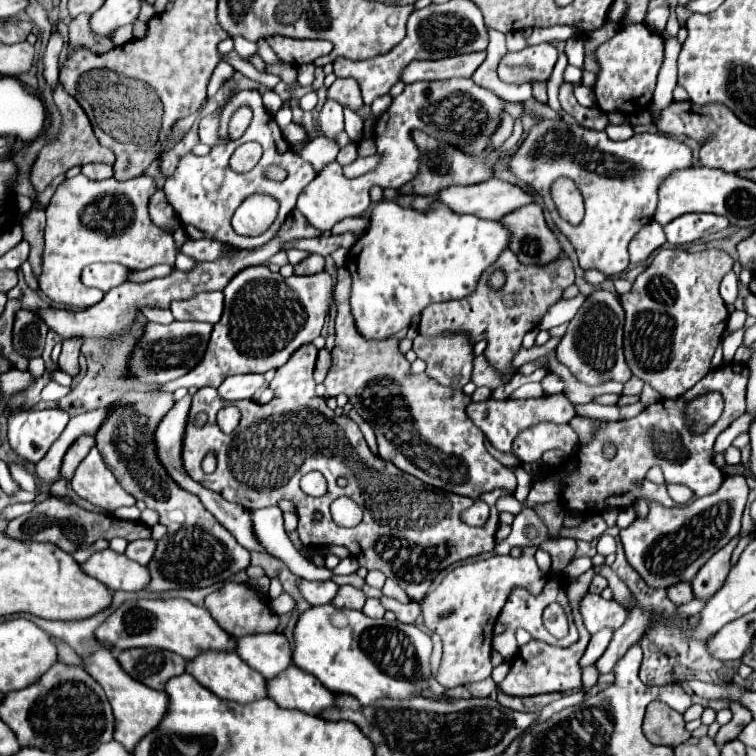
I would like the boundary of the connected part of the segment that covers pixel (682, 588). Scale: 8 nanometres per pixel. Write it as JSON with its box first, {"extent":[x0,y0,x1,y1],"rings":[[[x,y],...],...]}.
{"extent":[668,582,694,606],"rings":[[[678,582],[678,584],[674,584],[674,586],[668,588],[668,598],[670,598],[676,606],[680,606],[680,602],[690,602],[690,600],[694,598],[692,586],[690,586],[688,582]]]}

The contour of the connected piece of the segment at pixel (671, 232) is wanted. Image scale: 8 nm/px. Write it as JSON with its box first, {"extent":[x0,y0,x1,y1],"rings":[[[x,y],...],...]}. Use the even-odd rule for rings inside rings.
{"extent":[664,214,728,244],"rings":[[[684,214],[664,226],[670,244],[686,244],[724,230],[728,222],[716,214]]]}

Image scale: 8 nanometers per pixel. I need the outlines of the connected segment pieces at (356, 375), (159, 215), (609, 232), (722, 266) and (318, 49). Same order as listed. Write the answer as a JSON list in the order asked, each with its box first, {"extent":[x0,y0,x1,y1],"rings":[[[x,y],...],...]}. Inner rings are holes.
[{"extent":[324,267,516,498],"rings":[[[346,267],[338,268],[334,304],[336,304],[336,344],[332,348],[332,368],[324,380],[326,394],[348,394],[354,408],[376,432],[378,454],[392,460],[400,470],[420,478],[440,490],[460,496],[478,498],[482,492],[502,488],[516,490],[516,476],[512,470],[494,460],[484,446],[484,432],[468,418],[466,406],[470,396],[440,386],[428,374],[412,374],[410,362],[398,352],[399,340],[364,340],[356,330],[352,310],[348,304],[352,276]]]},{"extent":[148,188,178,232],"rings":[[[162,188],[150,198],[148,210],[150,210],[150,218],[158,224],[158,228],[162,228],[162,230],[172,228],[172,232],[178,230],[175,211],[166,204],[166,194]]]},{"extent":[510,118,692,276],"rings":[[[540,118],[536,122],[536,126],[530,130],[528,138],[522,142],[516,156],[512,156],[512,160],[510,160],[510,170],[518,176],[518,180],[522,184],[530,186],[534,192],[538,192],[544,198],[546,210],[552,214],[555,227],[576,248],[580,266],[584,270],[598,270],[606,276],[620,274],[628,268],[628,264],[630,264],[628,242],[634,238],[634,234],[644,224],[650,222],[652,214],[656,212],[660,182],[664,182],[664,178],[668,178],[668,174],[672,174],[676,170],[686,170],[686,168],[692,168],[692,150],[684,142],[664,138],[660,134],[648,134],[648,132],[634,134],[632,138],[628,138],[624,142],[614,142],[606,136],[606,132],[596,132],[596,130],[588,130],[588,128],[582,128],[576,124],[568,124],[562,118],[558,118],[558,120]],[[558,178],[570,178],[584,196],[586,214],[584,214],[582,222],[576,226],[564,221],[556,212],[556,208],[552,206],[550,188],[552,188],[554,180],[558,180]]]},{"extent":[624,250,734,398],"rings":[[[659,250],[628,292],[624,354],[634,376],[656,388],[662,398],[678,398],[700,382],[728,326],[728,308],[718,292],[734,260],[720,250],[696,254]]]},{"extent":[266,36,332,66],"rings":[[[270,36],[266,42],[282,62],[288,62],[292,66],[312,64],[316,58],[326,56],[332,50],[332,44],[328,40],[292,40],[284,36]]]}]

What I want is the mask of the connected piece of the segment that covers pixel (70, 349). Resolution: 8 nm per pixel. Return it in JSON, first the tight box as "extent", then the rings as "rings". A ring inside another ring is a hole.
{"extent":[60,338,84,376],"rings":[[[70,338],[70,340],[64,340],[62,344],[62,354],[60,354],[60,370],[66,372],[68,376],[78,376],[80,374],[80,364],[78,364],[78,356],[80,356],[80,346],[82,346],[84,340],[80,338]]]}

